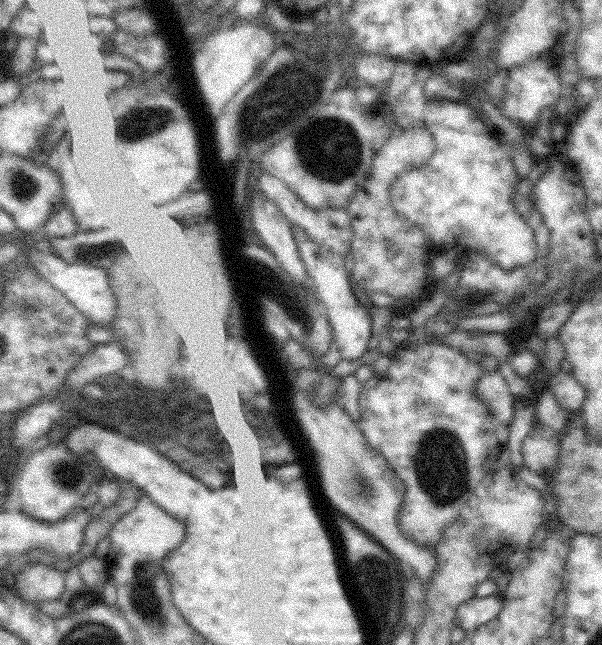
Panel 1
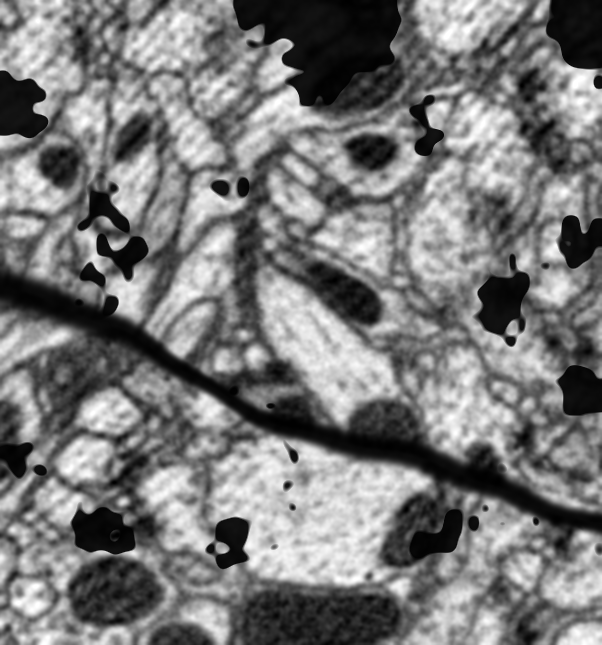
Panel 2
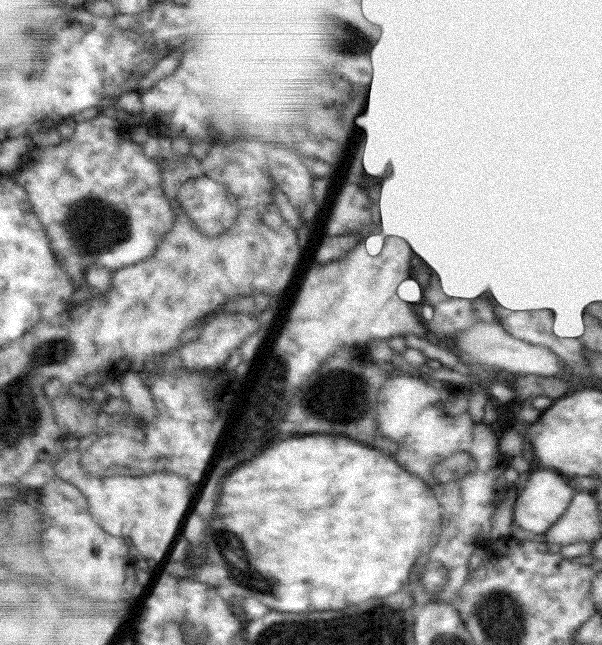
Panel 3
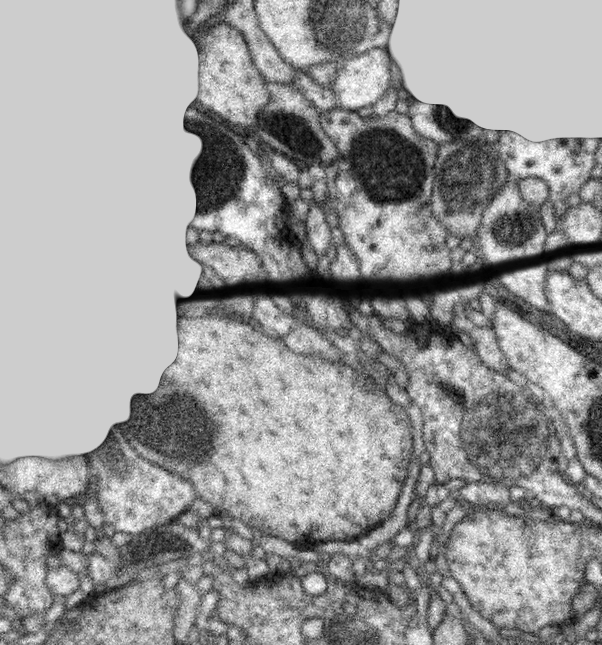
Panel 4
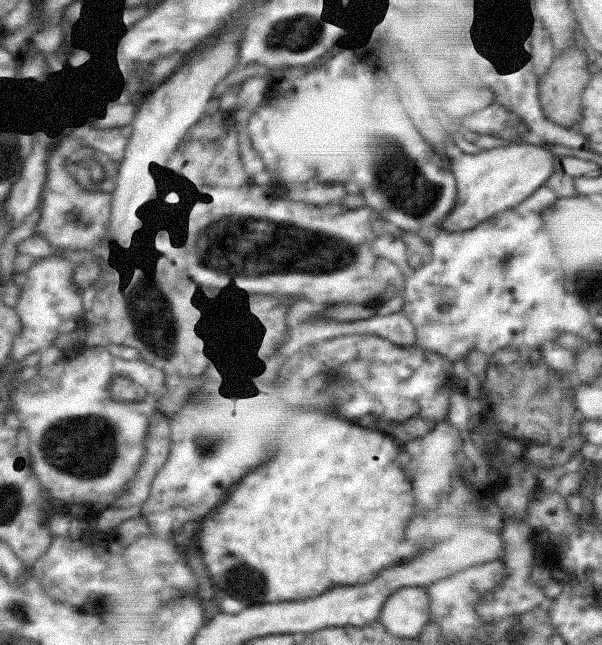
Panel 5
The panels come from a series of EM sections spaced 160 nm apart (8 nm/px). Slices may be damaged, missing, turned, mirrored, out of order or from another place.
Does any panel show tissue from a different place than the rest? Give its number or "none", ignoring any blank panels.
4

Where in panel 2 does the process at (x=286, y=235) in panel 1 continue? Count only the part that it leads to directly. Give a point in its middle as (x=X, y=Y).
(x=297, y=203)

